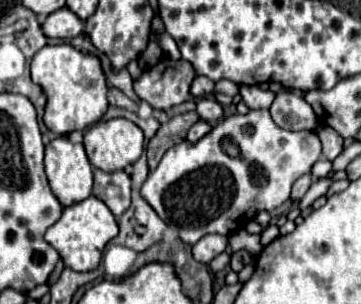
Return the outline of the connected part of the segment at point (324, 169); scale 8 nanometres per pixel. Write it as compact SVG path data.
M320 157L318 163L312 167L312 177L314 179L322 179L322 177L328 177L332 171L332 163L326 159L326 157Z

